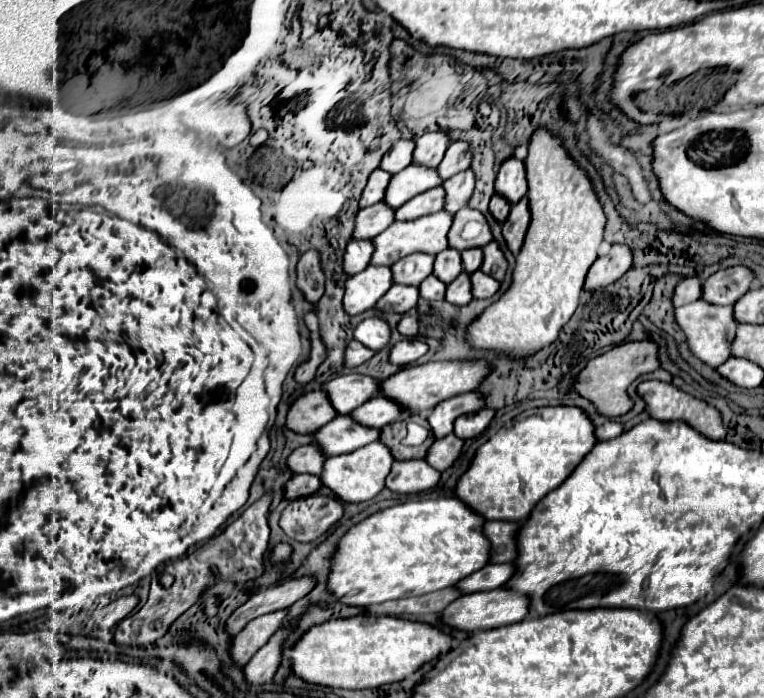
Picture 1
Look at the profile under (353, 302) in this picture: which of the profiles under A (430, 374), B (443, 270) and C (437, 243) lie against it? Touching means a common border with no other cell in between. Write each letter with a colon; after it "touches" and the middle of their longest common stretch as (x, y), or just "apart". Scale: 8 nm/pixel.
A: apart
B: apart
C: touches (379, 265)

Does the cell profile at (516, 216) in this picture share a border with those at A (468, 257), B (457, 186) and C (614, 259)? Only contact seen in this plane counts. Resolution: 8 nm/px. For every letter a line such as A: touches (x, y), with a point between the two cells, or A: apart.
A: apart
B: apart
C: apart

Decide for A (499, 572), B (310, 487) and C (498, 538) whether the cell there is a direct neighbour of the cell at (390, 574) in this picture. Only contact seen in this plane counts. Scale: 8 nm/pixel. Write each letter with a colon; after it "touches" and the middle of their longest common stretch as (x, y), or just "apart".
A: touches (471, 573)
B: apart
C: touches (487, 540)

